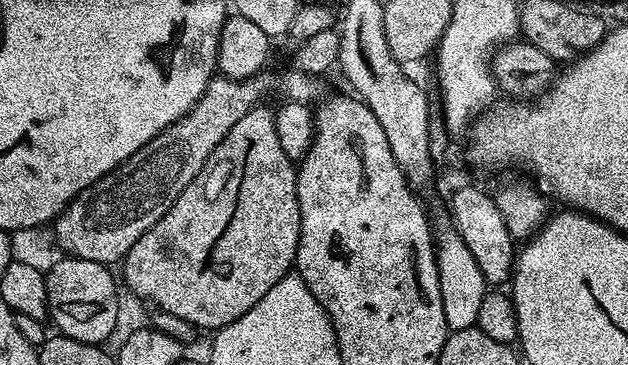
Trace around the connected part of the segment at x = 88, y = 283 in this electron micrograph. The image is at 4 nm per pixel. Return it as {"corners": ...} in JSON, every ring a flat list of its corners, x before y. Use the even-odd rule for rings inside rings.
{"corners":[[64,255,64,260,59,260,51,269,46,269,45,279,47,282,47,303,46,311,49,313,49,320,56,324,62,335,82,344,102,345,113,333,114,322,117,319,118,300,120,293,115,292,115,280,111,277,112,269,105,264,89,262,80,256]]}

